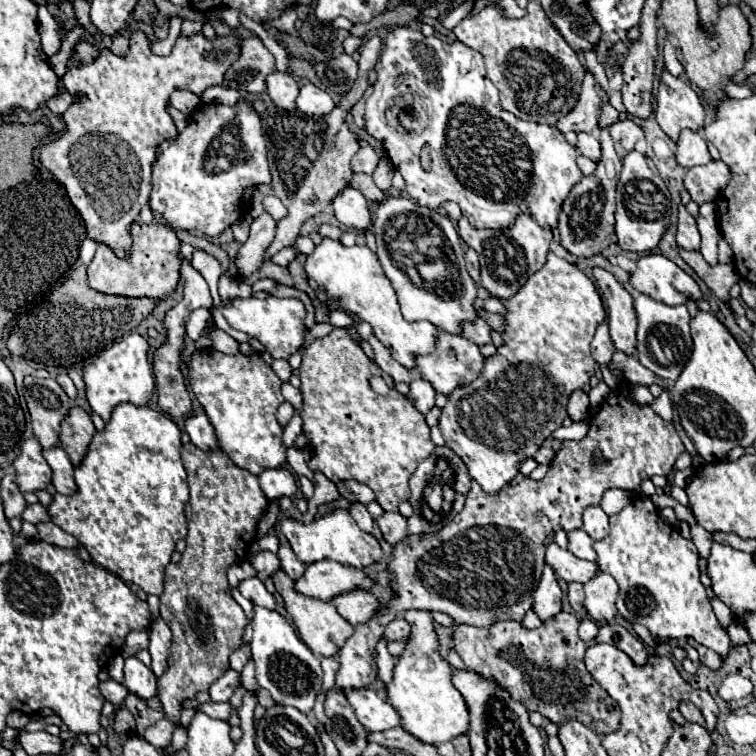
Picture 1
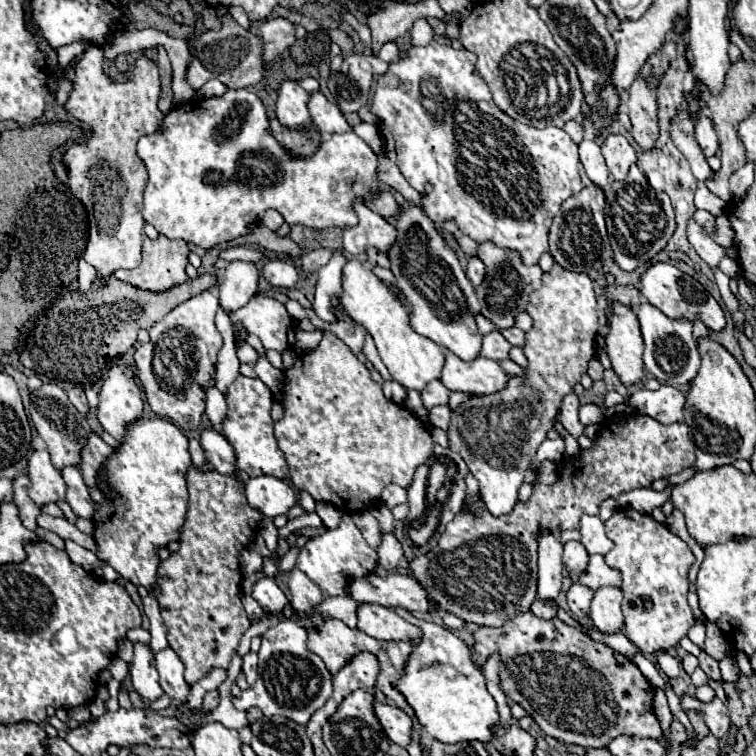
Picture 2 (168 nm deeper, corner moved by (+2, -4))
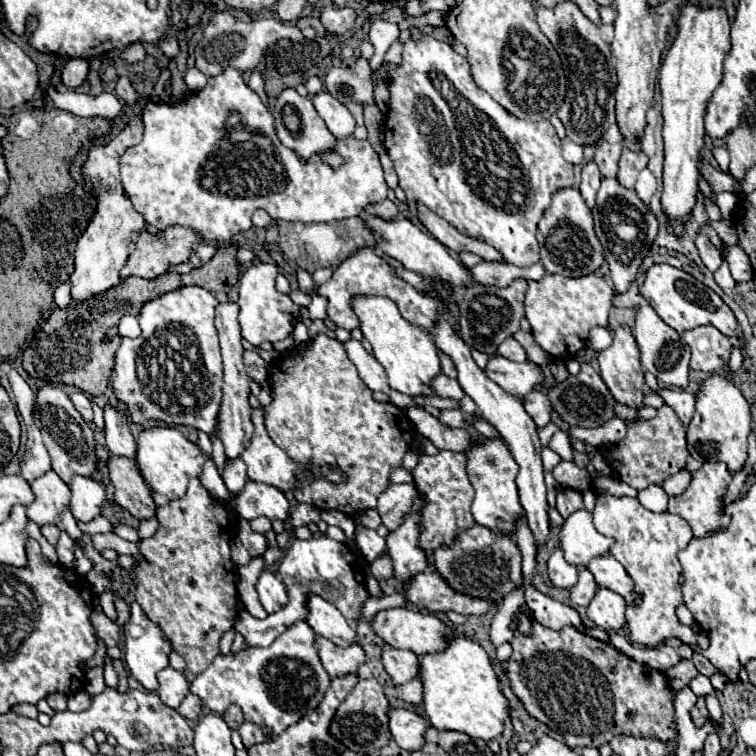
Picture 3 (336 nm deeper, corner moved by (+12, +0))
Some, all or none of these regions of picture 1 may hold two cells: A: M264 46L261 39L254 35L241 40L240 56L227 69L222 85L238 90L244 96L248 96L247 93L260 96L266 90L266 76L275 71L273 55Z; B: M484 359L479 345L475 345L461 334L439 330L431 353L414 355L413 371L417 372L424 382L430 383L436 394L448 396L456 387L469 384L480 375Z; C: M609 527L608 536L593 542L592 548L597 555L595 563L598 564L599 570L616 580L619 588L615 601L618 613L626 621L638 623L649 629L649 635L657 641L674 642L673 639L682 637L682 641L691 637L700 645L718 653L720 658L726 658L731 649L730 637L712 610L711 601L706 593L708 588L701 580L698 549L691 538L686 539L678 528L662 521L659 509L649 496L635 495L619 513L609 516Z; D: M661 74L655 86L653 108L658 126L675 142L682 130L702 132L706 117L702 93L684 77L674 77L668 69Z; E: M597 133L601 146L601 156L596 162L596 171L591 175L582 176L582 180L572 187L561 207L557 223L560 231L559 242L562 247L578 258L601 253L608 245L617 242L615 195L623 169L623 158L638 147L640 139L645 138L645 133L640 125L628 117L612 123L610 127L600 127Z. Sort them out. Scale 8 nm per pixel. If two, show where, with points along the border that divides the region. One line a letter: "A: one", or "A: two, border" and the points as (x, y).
A: one
B: one
C: one
D: one
E: two, border (609, 127), (608, 132), (614, 149), (622, 158)

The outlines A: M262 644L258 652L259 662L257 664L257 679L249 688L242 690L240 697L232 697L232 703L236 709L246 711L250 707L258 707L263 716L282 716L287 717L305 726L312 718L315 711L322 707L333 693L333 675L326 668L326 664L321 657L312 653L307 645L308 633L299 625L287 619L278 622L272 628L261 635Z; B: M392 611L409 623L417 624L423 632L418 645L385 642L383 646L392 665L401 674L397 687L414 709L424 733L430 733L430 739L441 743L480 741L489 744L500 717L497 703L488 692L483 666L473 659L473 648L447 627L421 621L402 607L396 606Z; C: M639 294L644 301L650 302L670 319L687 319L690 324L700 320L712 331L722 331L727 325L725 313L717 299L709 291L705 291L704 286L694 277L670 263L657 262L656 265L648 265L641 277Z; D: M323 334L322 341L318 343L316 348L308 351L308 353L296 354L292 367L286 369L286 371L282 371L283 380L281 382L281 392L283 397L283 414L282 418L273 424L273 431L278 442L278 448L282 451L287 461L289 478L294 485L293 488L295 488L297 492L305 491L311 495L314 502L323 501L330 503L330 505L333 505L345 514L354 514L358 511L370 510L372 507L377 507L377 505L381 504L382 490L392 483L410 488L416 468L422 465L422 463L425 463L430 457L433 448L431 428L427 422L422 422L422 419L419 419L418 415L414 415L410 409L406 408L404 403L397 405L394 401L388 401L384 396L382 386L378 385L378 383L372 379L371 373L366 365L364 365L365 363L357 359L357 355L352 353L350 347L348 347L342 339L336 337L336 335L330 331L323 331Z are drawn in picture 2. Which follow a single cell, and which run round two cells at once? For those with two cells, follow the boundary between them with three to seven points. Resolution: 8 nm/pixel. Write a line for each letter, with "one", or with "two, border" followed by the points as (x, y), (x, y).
A: one
B: two, border (414, 646), (403, 666), (403, 671), (400, 673)
C: one
D: one

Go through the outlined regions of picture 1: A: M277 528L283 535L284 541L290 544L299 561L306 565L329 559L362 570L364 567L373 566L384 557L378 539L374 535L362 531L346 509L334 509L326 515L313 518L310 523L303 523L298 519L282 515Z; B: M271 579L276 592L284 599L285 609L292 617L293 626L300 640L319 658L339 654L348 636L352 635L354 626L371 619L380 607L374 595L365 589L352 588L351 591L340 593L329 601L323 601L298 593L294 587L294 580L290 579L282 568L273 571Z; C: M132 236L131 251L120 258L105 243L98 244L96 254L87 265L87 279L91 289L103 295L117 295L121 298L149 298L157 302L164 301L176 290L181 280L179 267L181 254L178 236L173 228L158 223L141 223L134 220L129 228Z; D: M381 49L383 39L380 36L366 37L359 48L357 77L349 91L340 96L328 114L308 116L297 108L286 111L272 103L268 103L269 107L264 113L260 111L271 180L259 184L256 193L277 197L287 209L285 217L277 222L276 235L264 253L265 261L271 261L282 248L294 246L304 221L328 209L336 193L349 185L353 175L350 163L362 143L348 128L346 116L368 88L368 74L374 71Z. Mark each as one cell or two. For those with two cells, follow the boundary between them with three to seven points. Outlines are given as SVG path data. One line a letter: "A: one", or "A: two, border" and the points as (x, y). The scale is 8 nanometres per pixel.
A: one
B: two, border (329, 601), (335, 610), (353, 626)
C: one
D: one

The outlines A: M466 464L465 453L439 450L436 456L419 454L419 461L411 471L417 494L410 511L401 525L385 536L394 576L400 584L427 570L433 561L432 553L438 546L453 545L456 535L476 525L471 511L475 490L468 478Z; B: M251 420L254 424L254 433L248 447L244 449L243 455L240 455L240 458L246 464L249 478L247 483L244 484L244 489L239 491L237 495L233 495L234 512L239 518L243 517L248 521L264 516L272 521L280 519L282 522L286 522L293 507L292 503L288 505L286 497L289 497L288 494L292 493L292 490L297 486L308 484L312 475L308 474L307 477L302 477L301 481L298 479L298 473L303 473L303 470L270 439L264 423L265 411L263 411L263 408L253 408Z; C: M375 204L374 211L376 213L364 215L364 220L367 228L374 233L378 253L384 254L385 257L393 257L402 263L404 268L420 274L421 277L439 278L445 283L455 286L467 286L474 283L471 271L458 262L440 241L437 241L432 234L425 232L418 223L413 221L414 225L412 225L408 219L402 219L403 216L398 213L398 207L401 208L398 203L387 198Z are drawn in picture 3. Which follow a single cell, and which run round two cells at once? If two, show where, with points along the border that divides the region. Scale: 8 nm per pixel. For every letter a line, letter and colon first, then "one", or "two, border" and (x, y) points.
A: two, border (417, 492), (426, 501), (420, 513), (422, 529), (418, 544), (429, 563)
B: two, border (249, 478), (258, 482), (266, 482), (288, 493)
C: two, border (373, 215), (384, 219), (393, 219), (400, 216)

